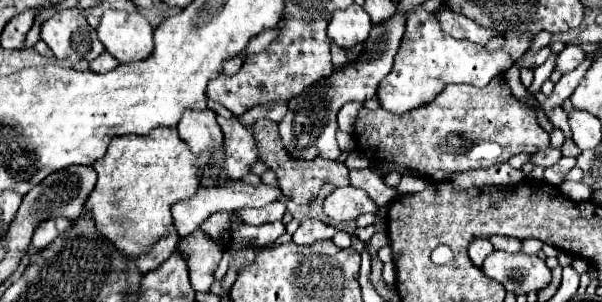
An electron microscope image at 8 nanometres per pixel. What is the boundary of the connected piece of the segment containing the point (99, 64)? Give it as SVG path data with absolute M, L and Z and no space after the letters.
M105 51L91 63L91 69L97 71L97 73L105 73L105 71L111 71L113 67L117 67L117 65L119 65L119 61L109 51Z

